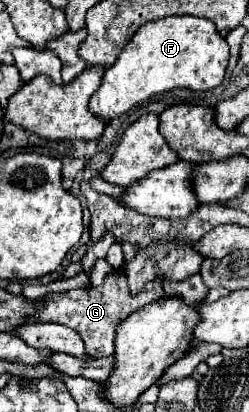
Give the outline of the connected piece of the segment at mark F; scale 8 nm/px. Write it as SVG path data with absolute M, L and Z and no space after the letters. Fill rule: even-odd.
M167 16L163 20L147 22L137 30L137 34L131 38L131 42L123 48L117 62L105 70L103 82L99 90L89 100L89 112L97 118L109 122L133 106L137 106L143 100L149 100L157 94L169 92L173 88L189 88L189 90L211 90L223 82L225 68L229 62L229 46L225 38L215 30L215 24L207 18L199 16Z

